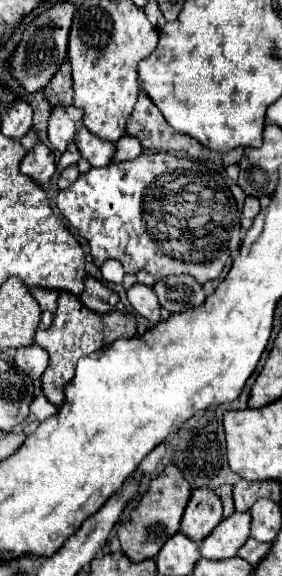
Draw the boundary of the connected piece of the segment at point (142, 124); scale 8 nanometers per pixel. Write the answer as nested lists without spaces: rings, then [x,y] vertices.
[[[139,92],[139,98],[137,98],[137,104],[129,116],[129,122],[127,122],[127,132],[135,138],[139,138],[141,146],[145,150],[157,150],[157,152],[185,152],[187,156],[191,158],[199,158],[199,160],[211,160],[211,162],[221,162],[223,166],[229,166],[229,164],[237,164],[243,156],[243,148],[233,148],[231,152],[223,152],[223,156],[219,156],[219,152],[211,152],[209,148],[203,148],[203,144],[195,144],[195,140],[191,140],[189,136],[183,136],[181,132],[175,132],[167,120],[163,120],[163,114],[155,108],[153,100],[145,94],[145,92]]]

